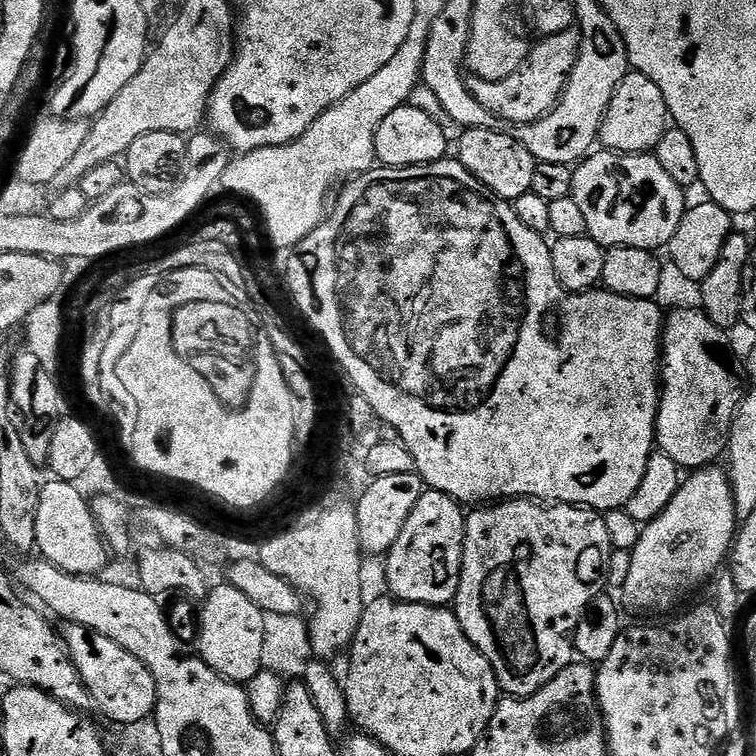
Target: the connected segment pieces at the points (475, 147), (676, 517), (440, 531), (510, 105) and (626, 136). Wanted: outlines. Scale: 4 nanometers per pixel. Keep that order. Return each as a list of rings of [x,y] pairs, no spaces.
[[[466,128],[459,133],[458,139],[461,142],[460,164],[466,166],[466,170],[470,170],[470,174],[474,174],[474,178],[478,178],[478,182],[485,184],[491,192],[506,201],[514,202],[522,198],[522,194],[532,190],[534,170],[538,162],[530,154],[530,150],[522,146],[522,142],[512,137],[511,131]]]
[[[709,466],[695,469],[689,476],[692,477],[689,480],[687,477],[681,483],[670,504],[652,521],[643,525],[644,533],[639,533],[635,547],[631,549],[630,574],[626,574],[622,589],[623,603],[640,612],[671,613],[671,608],[683,598],[684,592],[692,592],[699,584],[706,583],[708,579],[711,581],[725,567],[732,551],[738,531],[738,517],[727,471],[720,466]]]
[[[426,490],[418,498],[418,506],[410,510],[398,542],[386,553],[388,565],[384,568],[387,591],[395,599],[408,604],[429,604],[435,608],[455,601],[460,585],[460,571],[464,557],[464,525],[466,512],[452,497]]]
[[[576,26],[554,36],[545,36],[537,40],[537,43],[531,45],[522,66],[508,78],[488,82],[469,75],[465,79],[465,84],[475,100],[486,107],[488,112],[512,126],[532,124],[554,108],[568,84],[569,75],[577,64],[577,56],[581,50],[581,32]]]
[[[629,70],[622,78],[618,90],[614,90],[598,140],[609,152],[648,154],[658,146],[658,141],[669,126],[670,117],[666,98],[662,98],[662,90],[658,90],[658,86],[654,86],[646,74]]]

